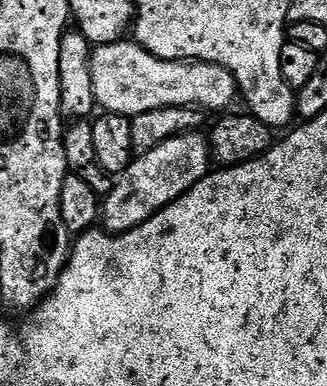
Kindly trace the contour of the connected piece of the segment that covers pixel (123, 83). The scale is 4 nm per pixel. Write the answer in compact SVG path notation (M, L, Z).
M133 39L96 46L89 54L89 66L98 106L106 113L118 113L130 119L163 107L225 109L239 97L237 80L227 67L206 61L159 59Z

